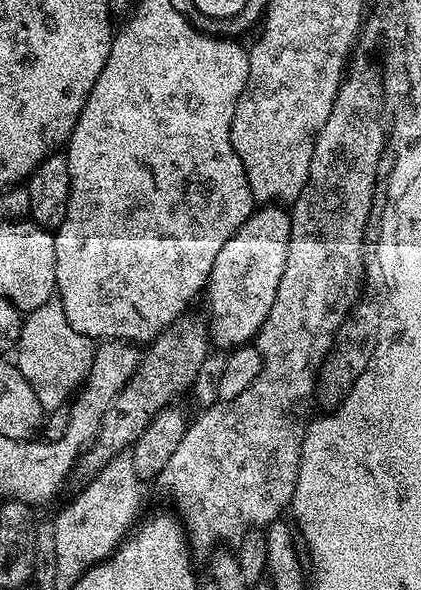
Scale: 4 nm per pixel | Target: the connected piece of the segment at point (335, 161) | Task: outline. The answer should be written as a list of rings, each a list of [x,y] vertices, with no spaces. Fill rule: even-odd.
[[[357,63],[353,78],[350,79],[349,86],[341,86],[337,91],[335,101],[331,105],[331,117],[323,125],[323,129],[318,133],[315,141],[315,153],[311,153],[311,169],[309,170],[309,180],[307,185],[303,185],[303,193],[291,205],[291,237],[289,238],[289,248],[287,249],[287,266],[283,269],[283,278],[279,281],[279,293],[275,293],[275,305],[271,305],[271,313],[267,313],[267,321],[263,321],[261,331],[257,334],[255,345],[261,354],[261,372],[259,377],[239,397],[234,399],[223,399],[212,403],[209,407],[200,412],[201,416],[197,420],[190,422],[183,433],[183,441],[179,441],[175,453],[171,453],[171,461],[163,465],[160,475],[155,483],[169,494],[171,502],[177,506],[176,514],[179,516],[185,534],[189,540],[190,548],[194,552],[212,552],[218,545],[233,545],[238,542],[239,536],[252,529],[265,529],[269,524],[278,522],[285,510],[290,510],[297,494],[297,482],[299,481],[299,465],[301,464],[301,450],[305,440],[305,428],[311,422],[309,410],[313,407],[313,390],[319,387],[319,372],[321,363],[328,357],[336,337],[337,330],[349,314],[351,308],[357,303],[363,291],[364,263],[364,229],[367,227],[368,214],[370,212],[370,184],[374,177],[374,167],[377,162],[378,148],[381,147],[381,123],[378,122],[380,115],[380,91],[378,90],[377,77],[373,74],[373,69],[366,67],[365,63]]]

